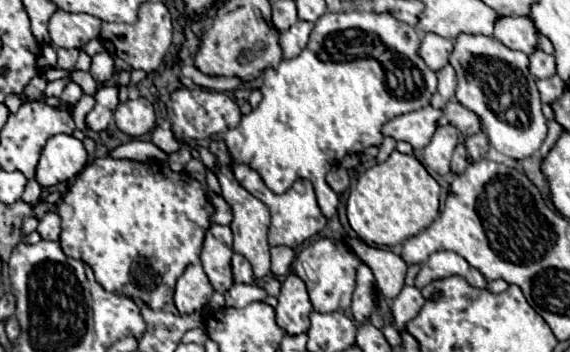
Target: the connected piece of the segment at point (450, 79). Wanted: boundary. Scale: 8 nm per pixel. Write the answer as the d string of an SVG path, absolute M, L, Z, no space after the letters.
M447 64L445 68L441 68L437 72L437 78L439 78L439 86L437 86L437 94L431 98L431 106L433 108L445 108L445 104L455 96L457 76L455 76L455 70Z

